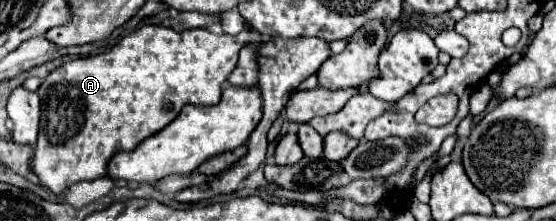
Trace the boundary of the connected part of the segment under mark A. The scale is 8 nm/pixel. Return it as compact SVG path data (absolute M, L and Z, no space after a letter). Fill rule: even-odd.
M142 25L126 35L108 53L66 61L54 69L38 87L40 133L32 169L52 193L62 193L78 181L94 181L106 175L106 165L116 151L132 151L142 139L164 129L178 117L184 105L216 105L222 85L234 71L240 47L260 43L258 31L244 29L238 35L214 35L208 29L188 29L182 33L164 25Z

